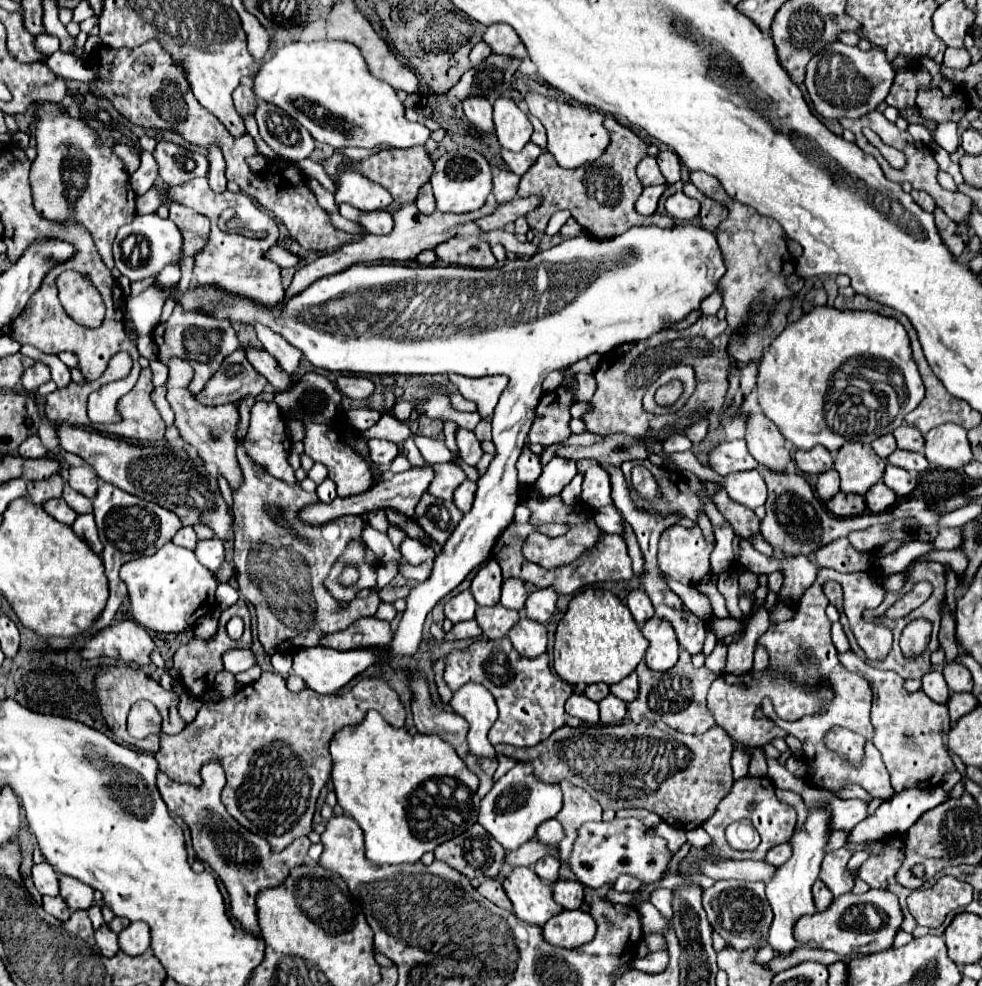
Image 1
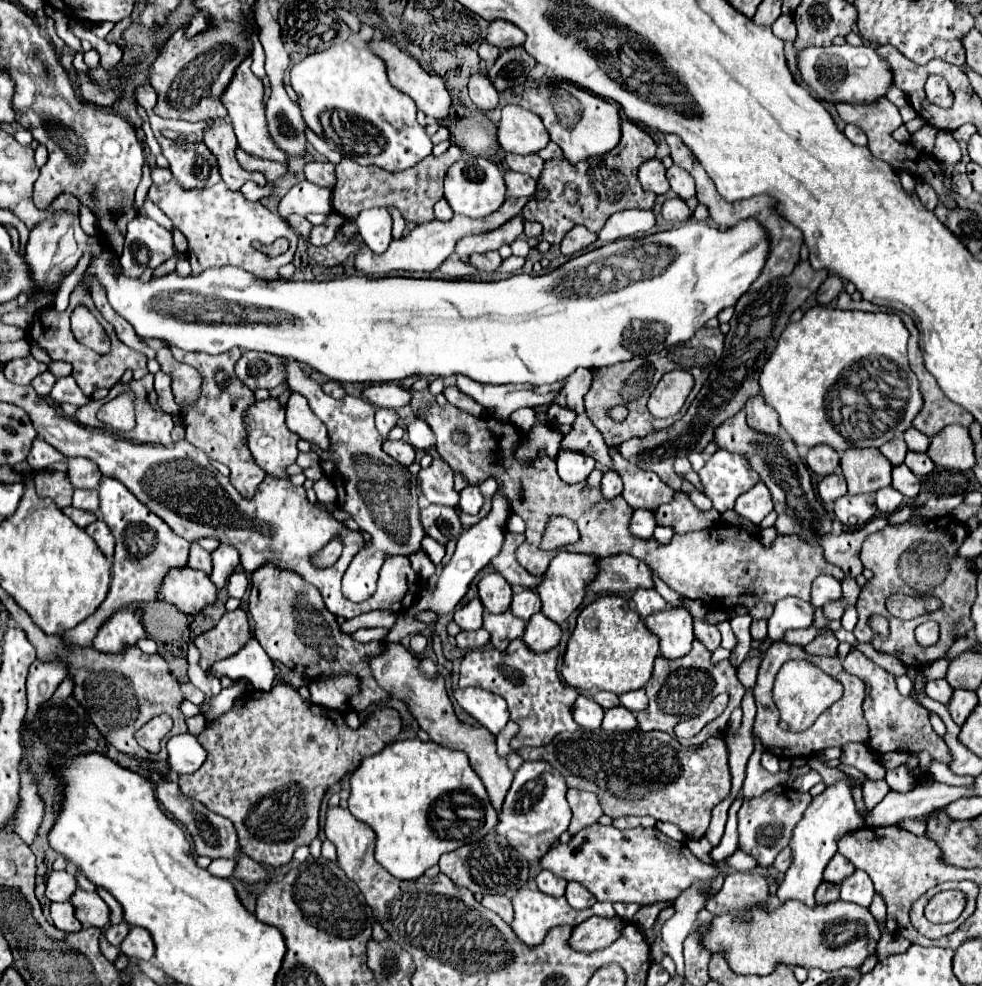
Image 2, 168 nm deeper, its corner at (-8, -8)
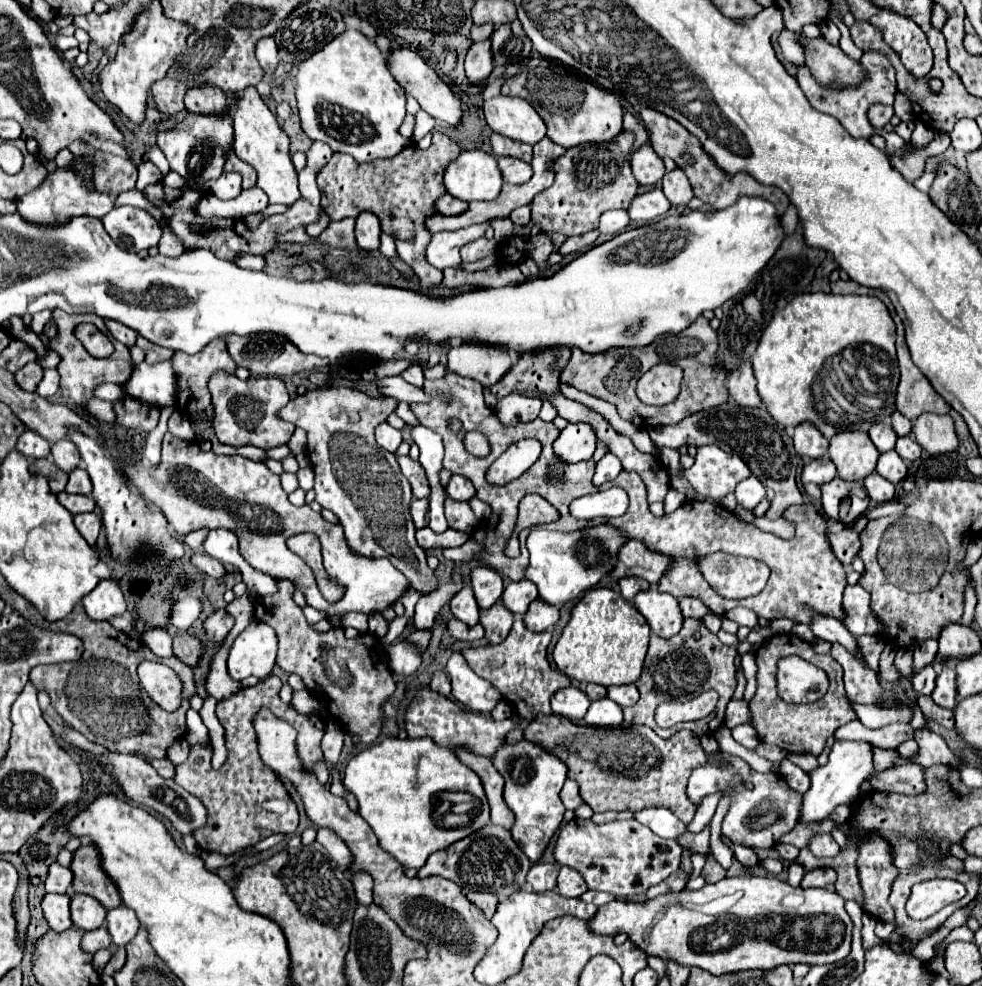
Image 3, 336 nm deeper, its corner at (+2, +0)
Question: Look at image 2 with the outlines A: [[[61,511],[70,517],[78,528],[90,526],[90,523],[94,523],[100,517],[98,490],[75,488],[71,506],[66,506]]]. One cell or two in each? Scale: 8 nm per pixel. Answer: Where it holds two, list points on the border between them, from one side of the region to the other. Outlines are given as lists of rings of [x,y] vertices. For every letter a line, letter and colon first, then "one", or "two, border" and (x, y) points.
A: two, border (71, 506), (90, 510), (98, 515)

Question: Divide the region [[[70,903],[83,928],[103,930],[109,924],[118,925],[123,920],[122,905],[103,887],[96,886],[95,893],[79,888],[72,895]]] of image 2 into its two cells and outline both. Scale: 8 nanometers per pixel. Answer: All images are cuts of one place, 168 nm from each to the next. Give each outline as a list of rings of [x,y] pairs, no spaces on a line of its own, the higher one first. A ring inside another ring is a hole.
[[[96,886],[96,892],[100,897],[103,899],[103,901],[108,905],[109,907],[109,918],[110,918],[110,924],[112,925],[118,925],[123,920],[123,908],[120,903],[118,903],[118,900],[110,894],[110,892],[106,892],[103,887]]]
[[[77,889],[70,899],[75,915],[83,928],[94,927],[103,930],[110,924],[109,907],[98,895],[83,889]]]

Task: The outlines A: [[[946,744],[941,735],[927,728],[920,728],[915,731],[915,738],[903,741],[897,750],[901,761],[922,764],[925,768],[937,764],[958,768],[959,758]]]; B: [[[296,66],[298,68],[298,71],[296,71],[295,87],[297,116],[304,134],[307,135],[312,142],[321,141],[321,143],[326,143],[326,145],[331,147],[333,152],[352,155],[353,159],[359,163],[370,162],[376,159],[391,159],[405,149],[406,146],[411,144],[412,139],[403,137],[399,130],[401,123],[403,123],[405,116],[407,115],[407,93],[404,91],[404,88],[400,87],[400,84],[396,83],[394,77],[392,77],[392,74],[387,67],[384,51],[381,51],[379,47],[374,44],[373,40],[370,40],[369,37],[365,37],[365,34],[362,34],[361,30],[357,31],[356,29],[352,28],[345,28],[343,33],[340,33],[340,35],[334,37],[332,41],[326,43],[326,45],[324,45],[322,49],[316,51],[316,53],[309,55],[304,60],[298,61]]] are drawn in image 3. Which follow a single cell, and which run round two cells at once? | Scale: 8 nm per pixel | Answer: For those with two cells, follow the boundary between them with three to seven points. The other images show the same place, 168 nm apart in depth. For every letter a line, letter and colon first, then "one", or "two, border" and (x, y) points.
A: two, border (915, 738), (918, 749), (910, 760)
B: one

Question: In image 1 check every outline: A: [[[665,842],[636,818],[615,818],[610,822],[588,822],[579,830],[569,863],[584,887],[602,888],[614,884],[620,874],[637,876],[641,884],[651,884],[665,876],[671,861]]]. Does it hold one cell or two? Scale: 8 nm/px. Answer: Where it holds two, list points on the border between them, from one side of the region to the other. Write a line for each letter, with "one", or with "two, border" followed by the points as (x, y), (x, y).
A: one

